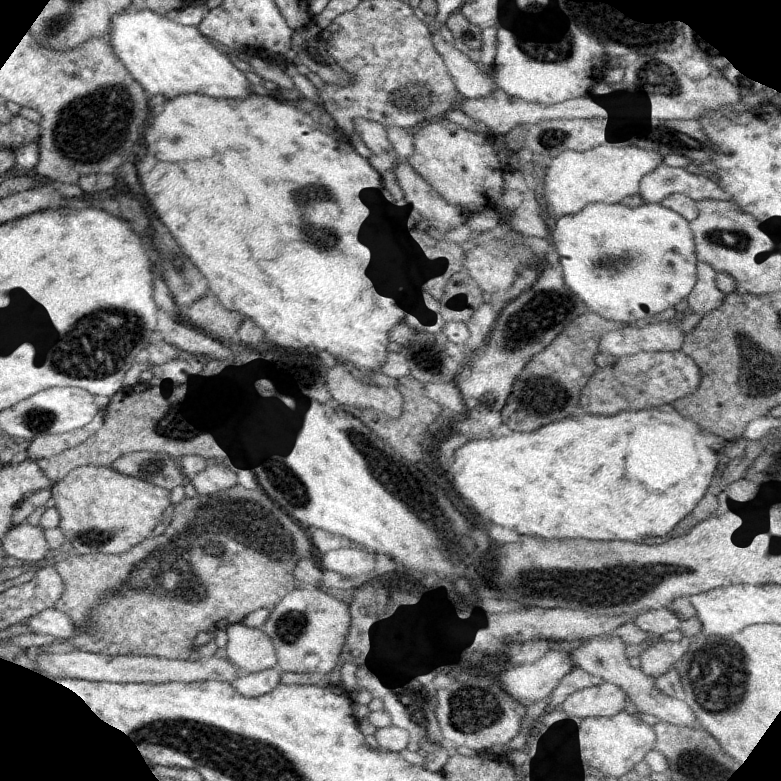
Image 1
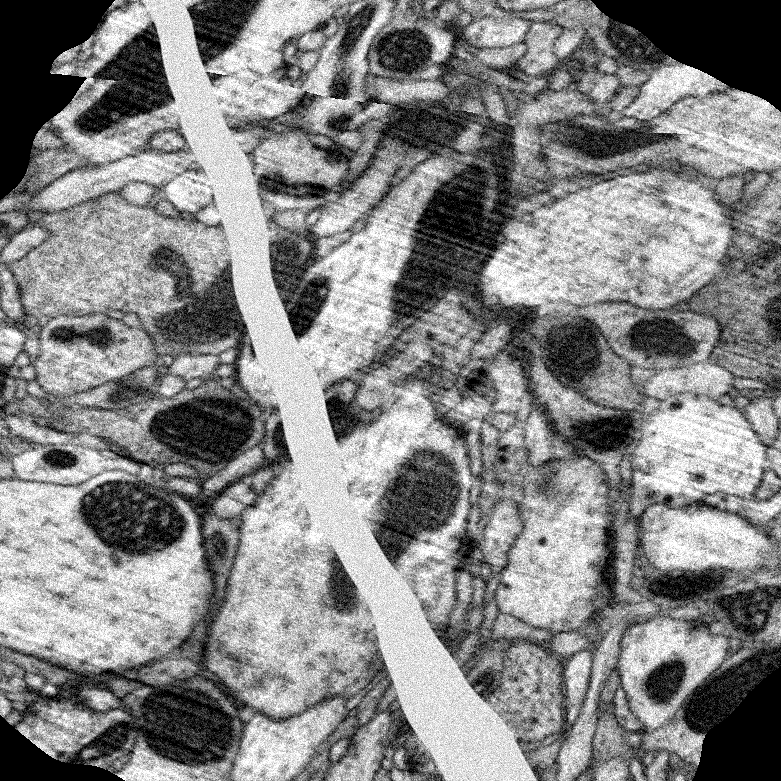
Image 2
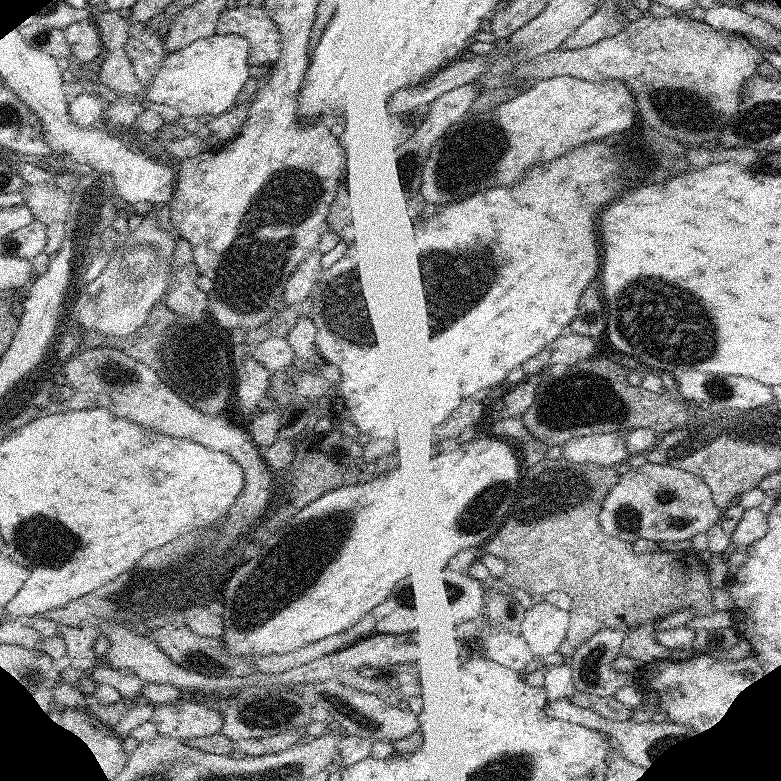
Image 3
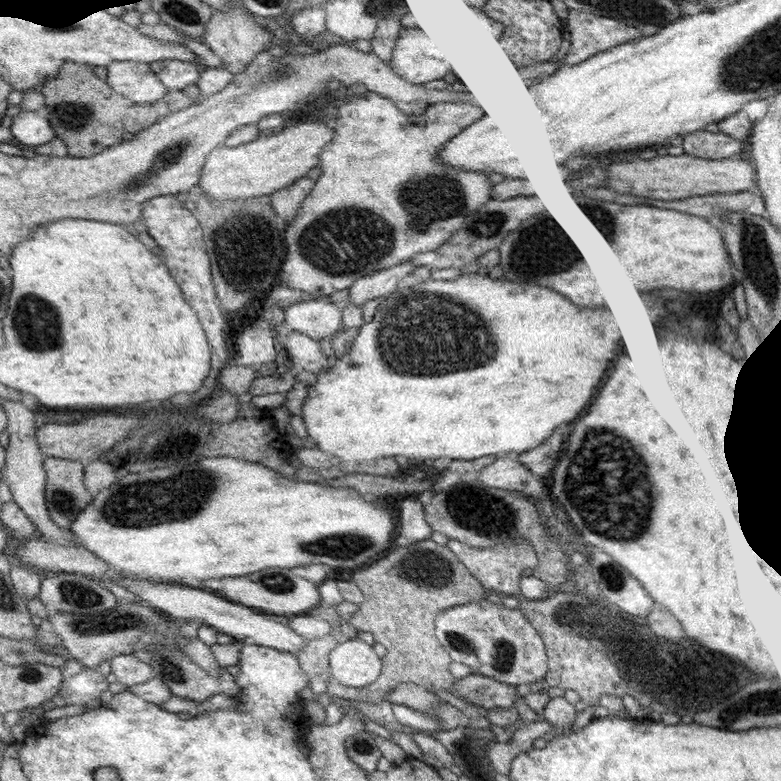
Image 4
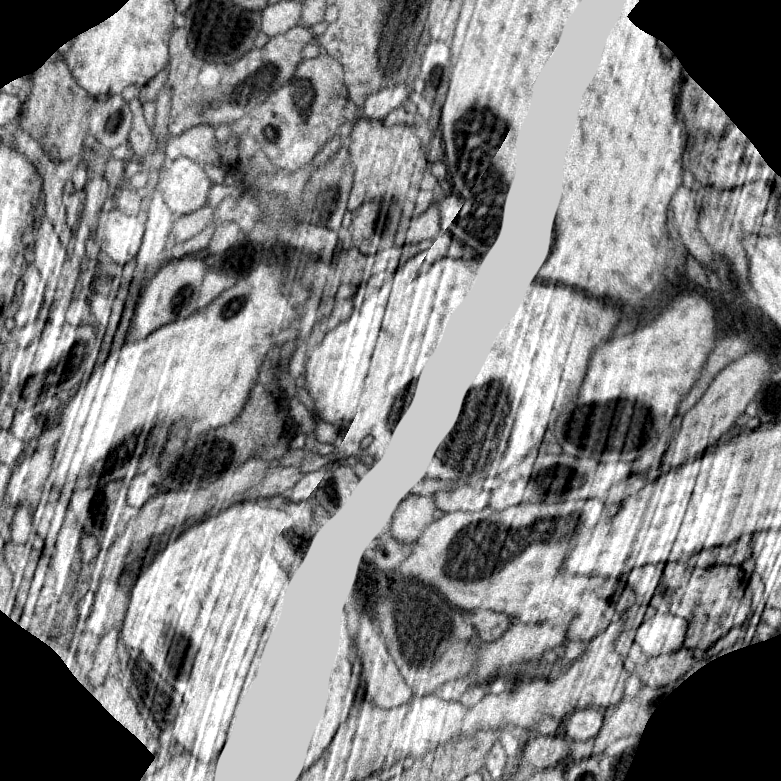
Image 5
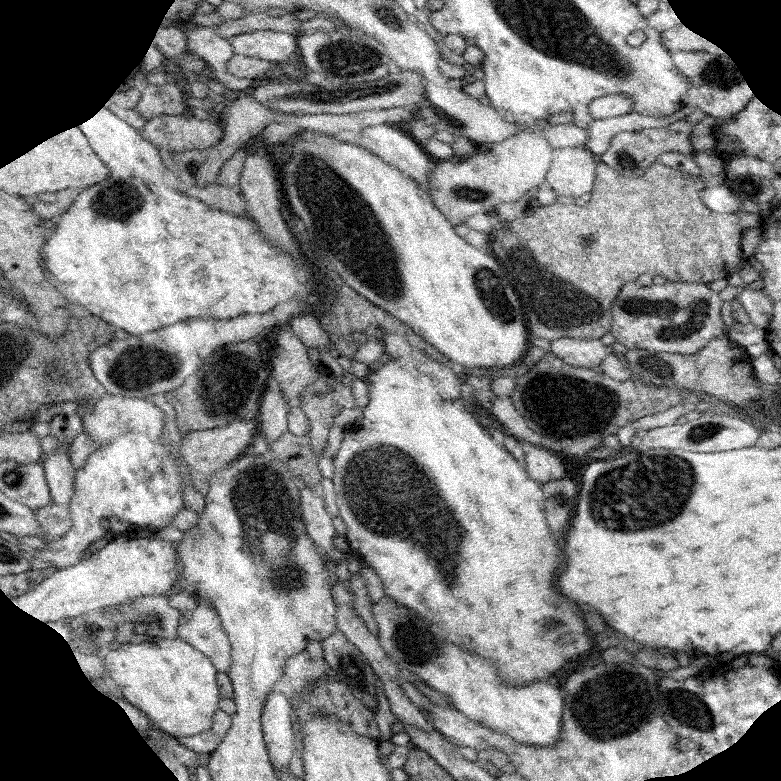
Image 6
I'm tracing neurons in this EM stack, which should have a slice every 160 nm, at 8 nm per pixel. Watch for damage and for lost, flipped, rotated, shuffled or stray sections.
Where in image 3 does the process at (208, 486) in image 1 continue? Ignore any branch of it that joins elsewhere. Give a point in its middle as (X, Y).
(610, 448)

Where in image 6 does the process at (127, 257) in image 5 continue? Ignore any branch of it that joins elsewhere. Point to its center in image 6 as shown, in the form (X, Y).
(549, 47)

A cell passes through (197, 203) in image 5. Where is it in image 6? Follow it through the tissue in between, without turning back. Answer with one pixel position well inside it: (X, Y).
(573, 174)

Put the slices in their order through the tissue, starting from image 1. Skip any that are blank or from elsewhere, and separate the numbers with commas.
1, 2, 6, 3, 4, 5

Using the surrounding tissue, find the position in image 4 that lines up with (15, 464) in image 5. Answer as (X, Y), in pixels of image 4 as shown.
(21, 577)

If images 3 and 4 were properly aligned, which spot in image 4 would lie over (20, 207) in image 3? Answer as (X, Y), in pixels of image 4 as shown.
(197, 45)

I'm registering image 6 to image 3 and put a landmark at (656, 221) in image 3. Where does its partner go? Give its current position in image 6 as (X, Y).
(597, 590)

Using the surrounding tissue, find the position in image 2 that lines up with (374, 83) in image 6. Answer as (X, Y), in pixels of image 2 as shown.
(388, 74)

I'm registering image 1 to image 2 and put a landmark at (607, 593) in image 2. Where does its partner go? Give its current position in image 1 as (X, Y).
(511, 141)

